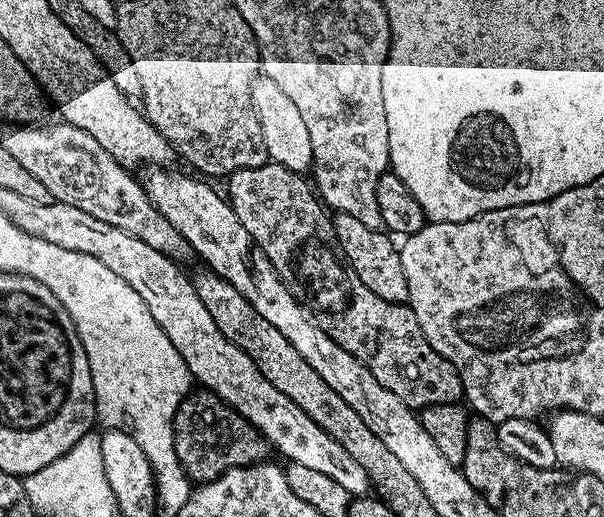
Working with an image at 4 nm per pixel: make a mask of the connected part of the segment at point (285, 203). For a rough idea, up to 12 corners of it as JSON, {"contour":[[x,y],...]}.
{"contour":[[304,174],[226,178],[241,227],[333,343],[415,411],[464,396],[410,304],[337,252]]}

